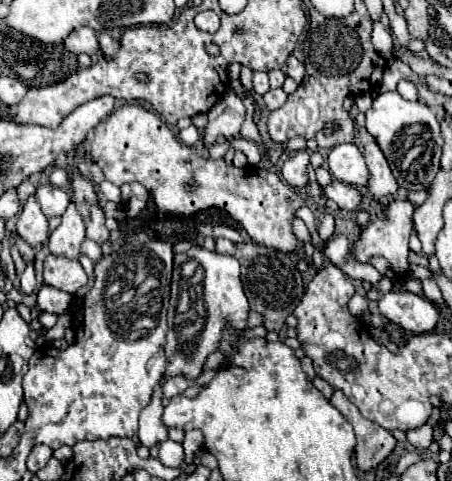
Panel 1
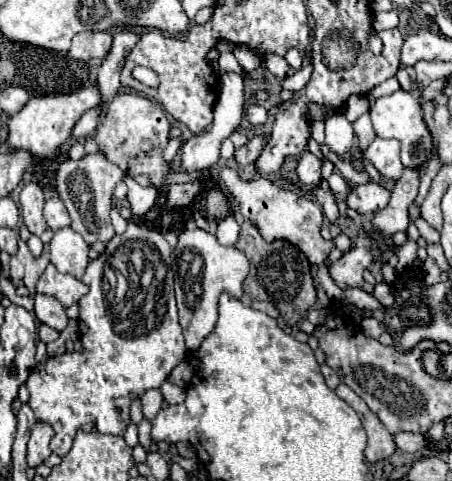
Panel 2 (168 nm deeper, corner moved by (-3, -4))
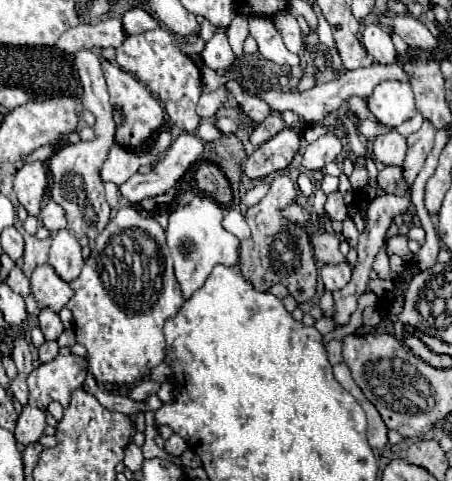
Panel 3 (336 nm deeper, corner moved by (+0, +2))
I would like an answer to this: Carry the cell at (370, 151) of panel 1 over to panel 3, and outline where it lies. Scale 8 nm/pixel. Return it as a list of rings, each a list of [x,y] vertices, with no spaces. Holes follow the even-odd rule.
[[[397,130],[381,134],[373,142],[373,156],[385,166],[389,164],[401,166],[405,160],[405,152],[407,152],[407,140]]]

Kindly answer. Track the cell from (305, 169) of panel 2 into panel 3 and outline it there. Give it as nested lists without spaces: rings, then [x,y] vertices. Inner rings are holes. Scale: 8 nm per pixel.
[[[323,134],[311,142],[303,154],[303,166],[307,170],[323,168],[327,162],[333,162],[341,152],[341,140],[335,134]]]

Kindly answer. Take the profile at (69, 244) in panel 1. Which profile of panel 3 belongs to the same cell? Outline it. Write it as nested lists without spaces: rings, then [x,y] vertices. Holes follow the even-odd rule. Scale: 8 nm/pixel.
[[[59,230],[53,236],[49,264],[65,282],[73,282],[81,274],[81,268],[83,268],[81,246],[79,246],[79,240],[71,236],[67,230]]]

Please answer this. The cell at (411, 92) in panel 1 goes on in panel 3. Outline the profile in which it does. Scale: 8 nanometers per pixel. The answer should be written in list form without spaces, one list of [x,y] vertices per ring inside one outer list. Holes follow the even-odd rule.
[[[369,24],[363,30],[363,44],[365,44],[365,50],[369,50],[369,54],[379,64],[393,64],[397,60],[397,52],[389,38],[389,30],[381,28],[379,24]]]

